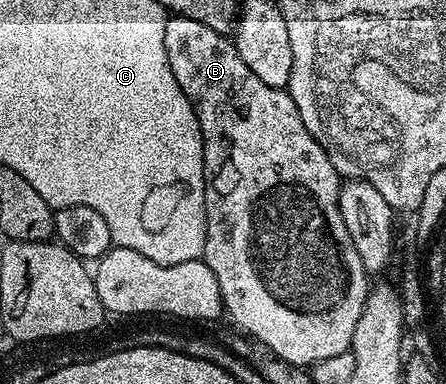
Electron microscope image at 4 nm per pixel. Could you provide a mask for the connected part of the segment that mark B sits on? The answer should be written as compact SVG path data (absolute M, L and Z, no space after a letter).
M170 16L164 28L164 52L168 52L168 64L172 68L172 76L180 84L184 96L194 105L196 116L200 120L202 147L204 148L204 208L206 209L206 239L202 249L202 258L212 268L216 280L220 284L222 304L225 313L235 322L239 331L245 332L250 338L266 345L277 358L292 367L309 368L314 363L324 360L327 356L336 356L350 349L352 332L356 332L356 320L360 320L360 312L364 312L364 300L368 293L368 275L364 264L360 264L360 252L352 245L352 236L348 236L348 228L344 228L344 216L340 216L338 203L338 187L340 175L328 160L324 148L304 128L304 120L300 120L300 112L285 90L272 88L264 84L253 74L252 68L240 60L238 49L227 35L212 32L204 24L196 20Z

